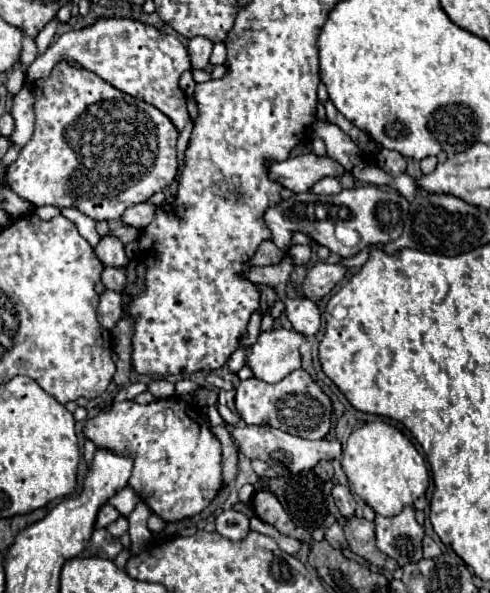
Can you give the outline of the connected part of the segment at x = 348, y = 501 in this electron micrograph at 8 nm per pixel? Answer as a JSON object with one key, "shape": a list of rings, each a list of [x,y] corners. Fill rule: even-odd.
{"shape":[[[335,486],[333,488],[333,498],[335,498],[335,504],[337,504],[341,516],[343,518],[351,518],[353,512],[355,512],[357,502],[355,502],[353,494],[349,492],[349,488],[347,486]]]}

